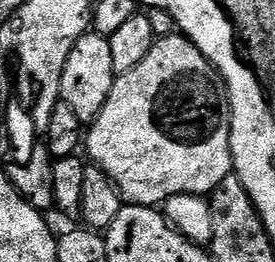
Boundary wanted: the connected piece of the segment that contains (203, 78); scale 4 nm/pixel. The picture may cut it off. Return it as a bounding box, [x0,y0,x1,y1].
[86,33,233,208]

